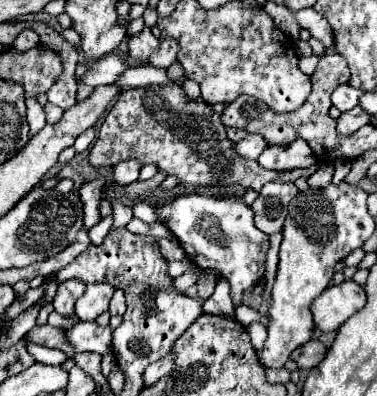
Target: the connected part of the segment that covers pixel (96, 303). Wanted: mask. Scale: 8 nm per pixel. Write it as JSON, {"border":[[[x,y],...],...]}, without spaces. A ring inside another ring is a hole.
{"border":[[[105,282],[87,284],[85,292],[77,300],[77,316],[81,320],[95,320],[99,314],[103,314],[109,308],[109,300],[113,292],[115,288]]]}

